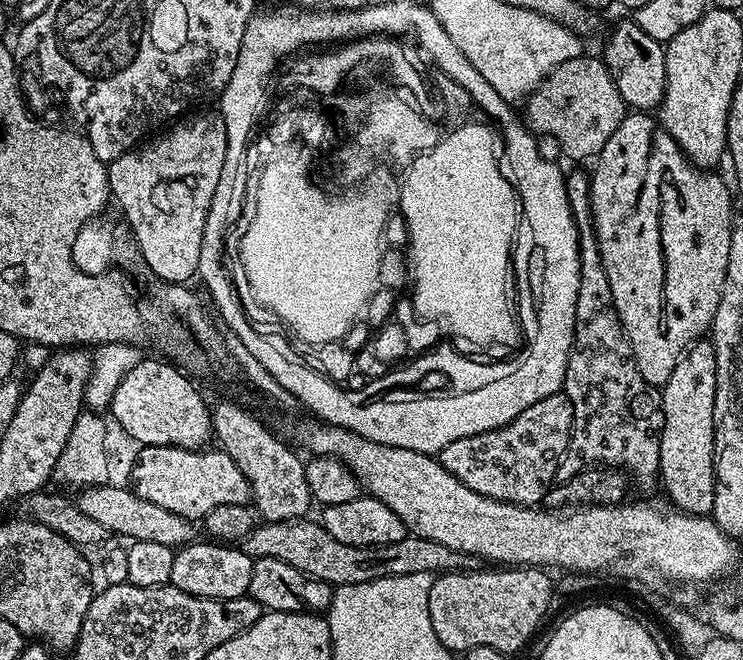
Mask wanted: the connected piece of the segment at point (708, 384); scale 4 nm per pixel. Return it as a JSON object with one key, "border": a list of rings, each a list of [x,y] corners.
{"border":[[[711,339],[695,340],[678,358],[678,366],[664,383],[660,405],[664,411],[664,425],[660,431],[659,483],[664,483],[664,492],[669,496],[673,509],[691,516],[708,516],[714,506],[716,493],[716,455],[714,454],[714,394],[716,393],[716,359]]]}

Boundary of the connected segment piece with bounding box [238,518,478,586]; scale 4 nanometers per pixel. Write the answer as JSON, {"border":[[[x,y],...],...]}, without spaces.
{"border":[[[312,518],[283,520],[273,524],[257,523],[256,528],[250,530],[250,534],[246,534],[246,538],[242,538],[238,546],[253,560],[278,558],[278,562],[286,562],[286,566],[294,566],[294,570],[333,586],[361,584],[367,580],[402,574],[443,574],[472,570],[478,564],[475,556],[467,556],[458,550],[450,550],[450,546],[442,546],[442,542],[430,542],[426,538],[411,534],[402,538],[402,542],[394,542],[390,546],[346,546],[346,542],[338,542],[333,536],[326,534],[326,530]]]}

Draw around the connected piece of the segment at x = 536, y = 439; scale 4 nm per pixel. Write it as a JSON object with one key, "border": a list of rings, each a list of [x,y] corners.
{"border":[[[563,391],[534,402],[518,418],[506,426],[474,434],[470,438],[458,438],[438,453],[440,464],[458,482],[470,486],[478,494],[507,504],[536,506],[557,483],[556,471],[560,459],[568,451],[568,439],[572,433],[572,407],[570,398]]]}

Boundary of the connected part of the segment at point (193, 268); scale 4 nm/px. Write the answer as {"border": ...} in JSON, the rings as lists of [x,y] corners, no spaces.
{"border":[[[200,110],[173,123],[167,130],[153,135],[147,142],[122,154],[122,158],[114,158],[108,164],[111,199],[124,211],[123,223],[131,232],[138,250],[146,258],[147,265],[158,278],[167,283],[187,285],[190,281],[188,279],[191,276],[193,279],[198,273],[202,230],[206,226],[206,214],[214,199],[218,178],[222,178],[222,162],[226,162],[226,122],[222,122],[219,110]]]}

